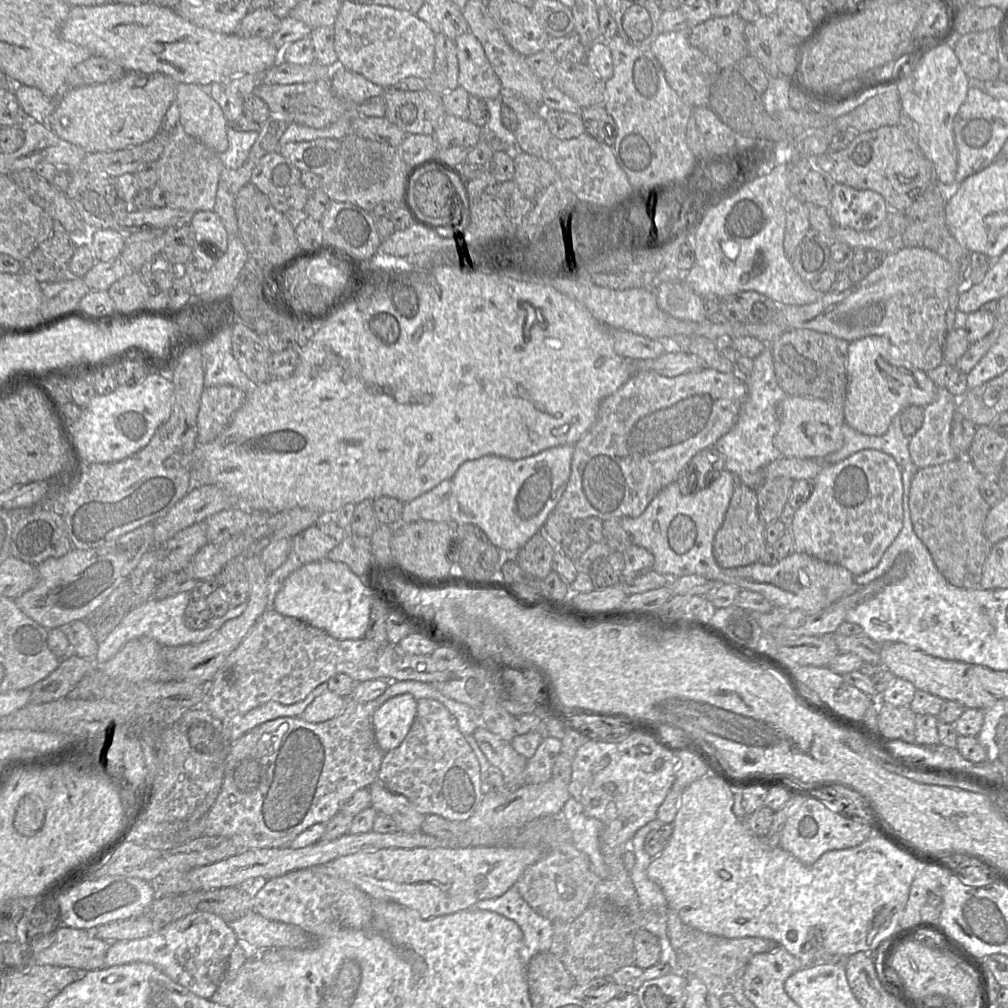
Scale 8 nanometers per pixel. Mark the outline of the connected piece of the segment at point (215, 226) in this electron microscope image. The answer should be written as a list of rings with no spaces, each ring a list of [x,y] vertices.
[[[200,211],[194,213],[189,227],[197,245],[203,245],[206,250],[215,254],[224,253],[228,247],[227,231],[215,211]]]

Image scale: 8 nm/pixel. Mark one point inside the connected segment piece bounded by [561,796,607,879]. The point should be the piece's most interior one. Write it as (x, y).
(586, 830)

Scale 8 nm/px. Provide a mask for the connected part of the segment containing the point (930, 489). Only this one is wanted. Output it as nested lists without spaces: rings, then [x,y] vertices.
[[[966,457],[918,469],[912,478],[909,509],[914,532],[927,547],[939,572],[956,587],[979,588],[984,564],[993,545],[984,534],[984,522],[991,508],[980,494],[984,478]]]

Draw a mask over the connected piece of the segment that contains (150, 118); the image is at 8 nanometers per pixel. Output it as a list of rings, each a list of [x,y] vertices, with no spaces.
[[[127,71],[117,81],[69,88],[57,102],[46,124],[59,138],[83,148],[88,154],[138,146],[154,139],[159,133],[168,109],[176,101],[177,84],[161,73]]]

